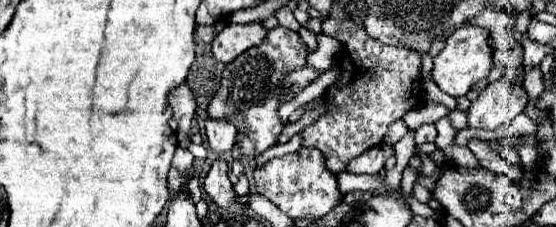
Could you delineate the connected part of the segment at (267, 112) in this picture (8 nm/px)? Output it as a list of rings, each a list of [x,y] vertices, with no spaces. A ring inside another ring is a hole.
[[[277,27],[267,33],[261,45],[247,49],[225,67],[219,91],[207,105],[207,117],[231,119],[231,123],[235,123],[237,147],[243,155],[253,157],[279,143],[279,135],[285,129],[285,125],[279,119],[281,95],[285,91],[283,83],[289,71],[305,67],[305,59],[307,47],[299,33],[289,31],[285,27]]]

